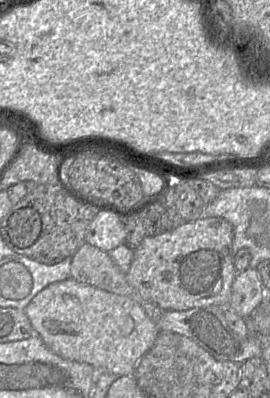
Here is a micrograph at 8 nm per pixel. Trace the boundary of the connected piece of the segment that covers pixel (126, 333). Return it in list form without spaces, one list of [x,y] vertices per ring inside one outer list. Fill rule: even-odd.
[[[72,277],[46,286],[33,297],[24,311],[31,321],[34,335],[39,336],[52,352],[67,360],[87,363],[97,372],[109,372],[117,377],[133,376],[139,360],[160,332],[155,322],[132,299],[80,283]]]

